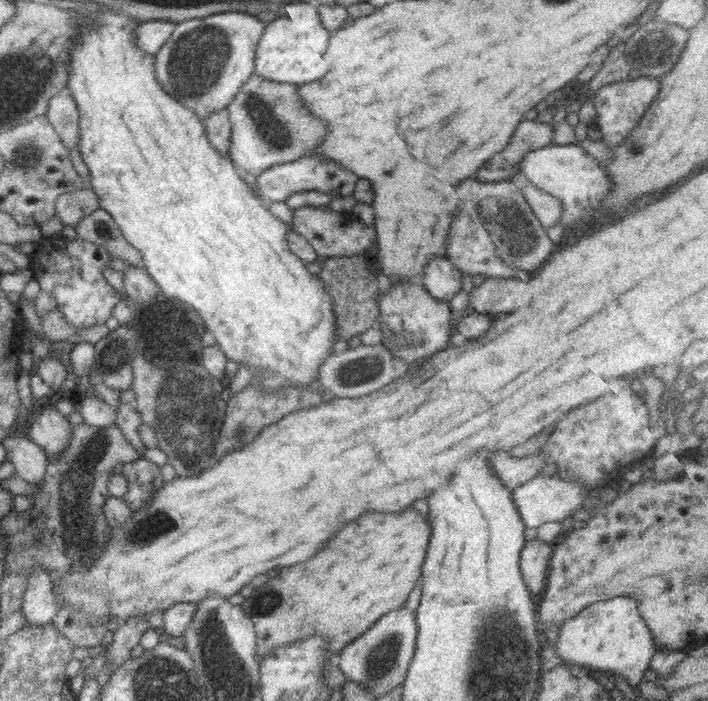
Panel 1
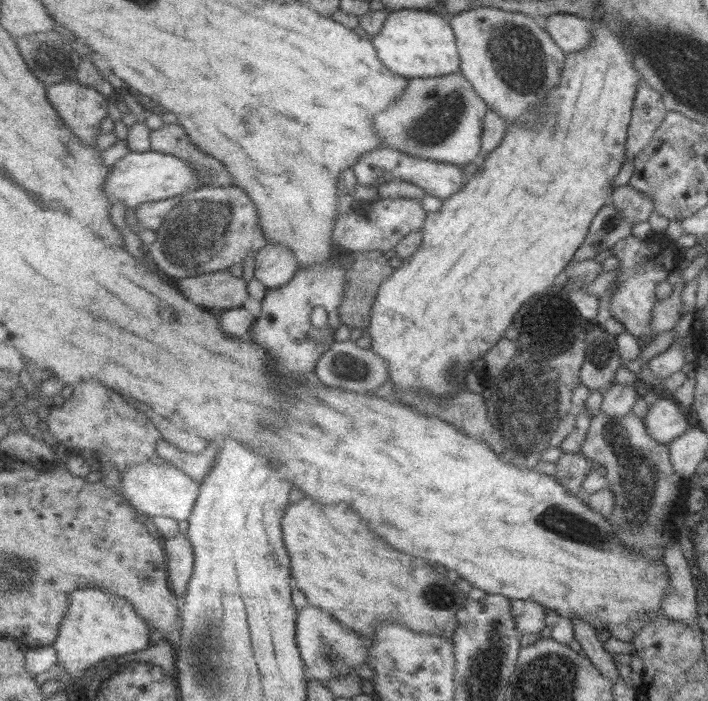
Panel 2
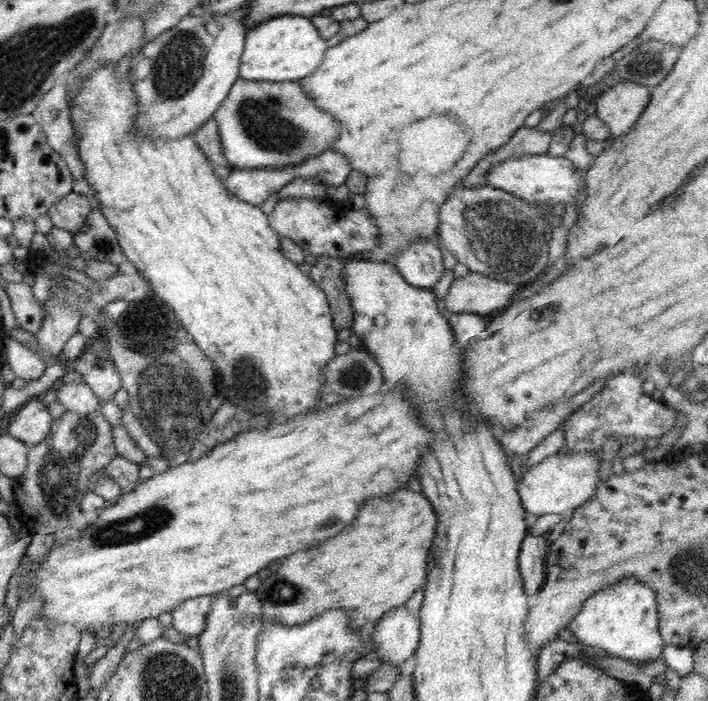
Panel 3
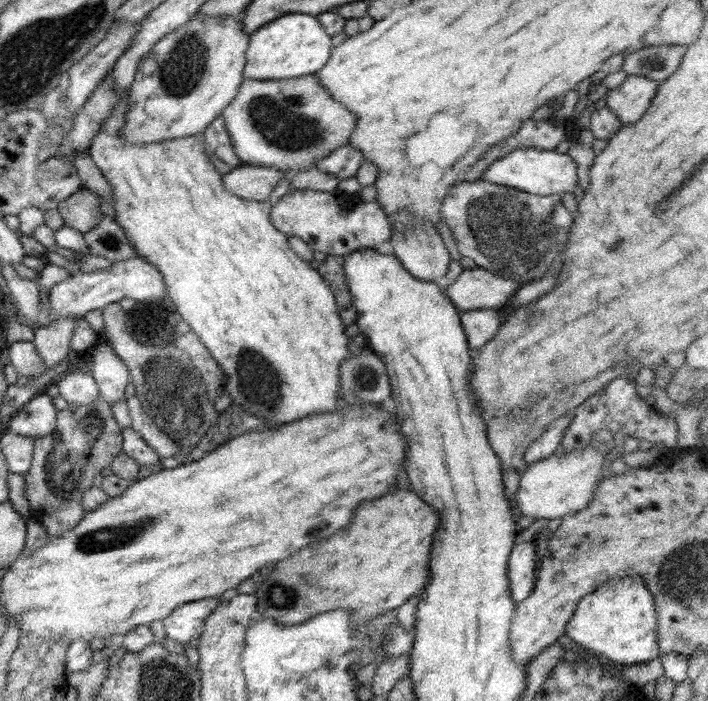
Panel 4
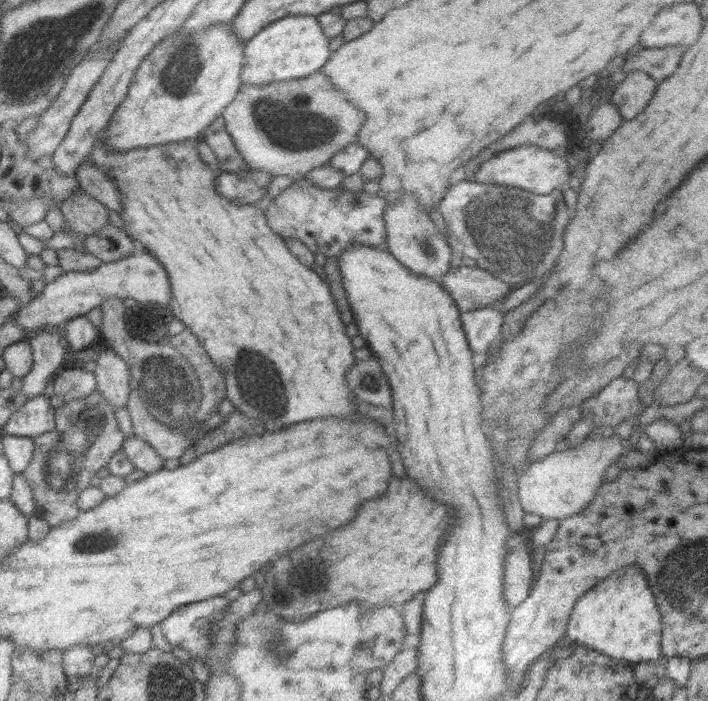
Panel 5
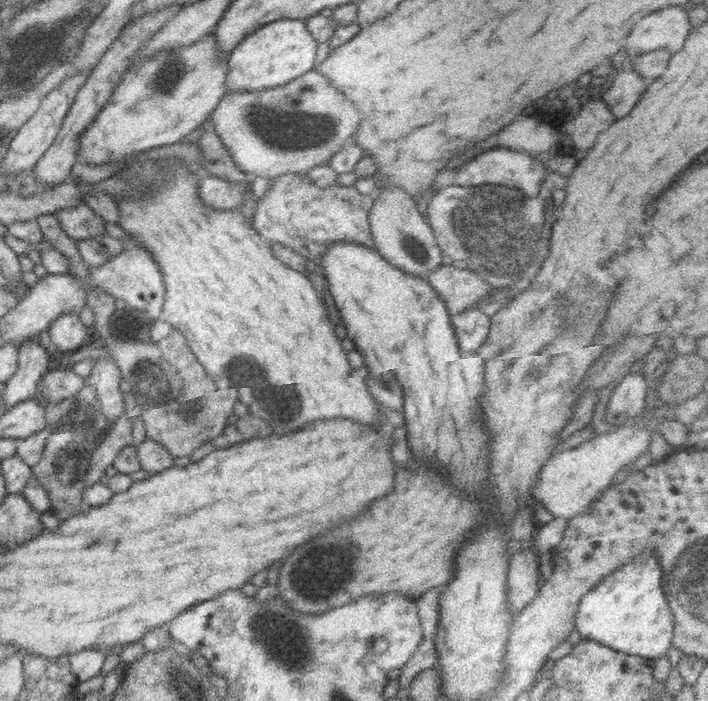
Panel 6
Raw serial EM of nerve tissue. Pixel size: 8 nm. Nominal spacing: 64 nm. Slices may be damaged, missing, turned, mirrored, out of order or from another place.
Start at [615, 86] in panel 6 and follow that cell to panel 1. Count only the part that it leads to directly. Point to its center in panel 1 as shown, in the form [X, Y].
[618, 107]

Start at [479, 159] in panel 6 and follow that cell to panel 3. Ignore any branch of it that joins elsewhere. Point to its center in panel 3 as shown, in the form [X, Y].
[536, 179]

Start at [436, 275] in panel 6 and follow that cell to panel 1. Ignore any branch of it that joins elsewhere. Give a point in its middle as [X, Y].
[493, 296]

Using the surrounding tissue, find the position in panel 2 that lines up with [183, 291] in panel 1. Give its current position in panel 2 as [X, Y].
[529, 285]

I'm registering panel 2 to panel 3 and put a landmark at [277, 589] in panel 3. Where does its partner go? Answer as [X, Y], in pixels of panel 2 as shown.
[437, 593]

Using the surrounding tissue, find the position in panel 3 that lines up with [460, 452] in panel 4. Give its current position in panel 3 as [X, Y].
[467, 448]

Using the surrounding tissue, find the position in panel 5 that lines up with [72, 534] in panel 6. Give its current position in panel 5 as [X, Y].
[62, 536]

